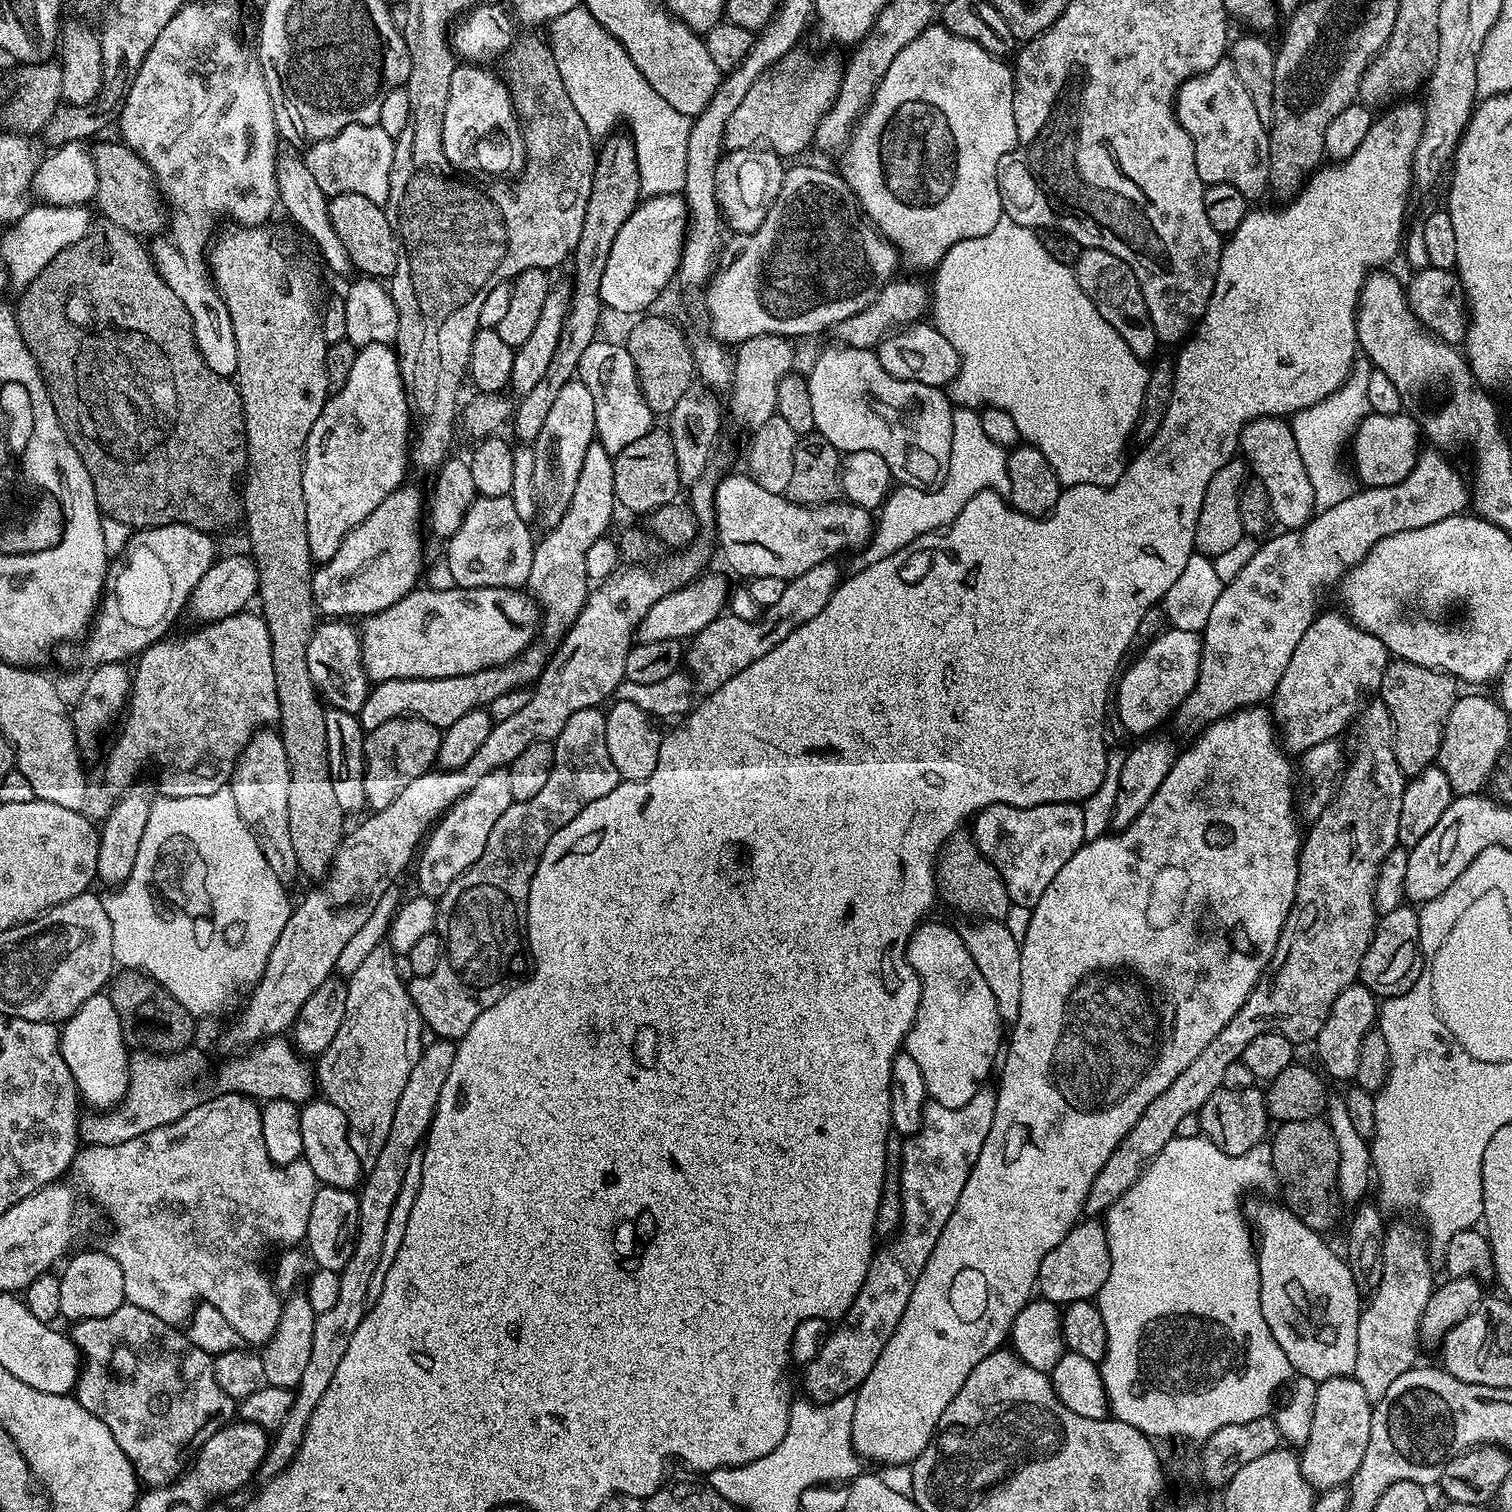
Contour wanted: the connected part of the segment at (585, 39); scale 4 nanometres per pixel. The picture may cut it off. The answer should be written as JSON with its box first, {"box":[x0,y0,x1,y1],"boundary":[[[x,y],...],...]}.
{"box":[548,6,691,197],"boundary":[[[581,6],[549,23],[548,45],[570,102],[586,123],[593,141],[607,139],[618,120],[630,124],[629,133],[639,158],[641,193],[645,197],[679,193],[686,178],[686,150],[689,146],[691,117],[675,110],[662,94],[646,81],[629,54],[613,35]]]}

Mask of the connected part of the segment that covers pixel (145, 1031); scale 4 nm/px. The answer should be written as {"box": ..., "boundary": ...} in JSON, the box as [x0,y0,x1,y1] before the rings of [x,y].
{"box":[110,970,197,1054],"boundary":[[[139,970],[117,971],[110,981],[110,995],[124,1027],[125,1044],[139,1046],[145,1052],[171,1054],[182,1052],[193,1043],[197,1021],[192,1013],[151,976]]]}

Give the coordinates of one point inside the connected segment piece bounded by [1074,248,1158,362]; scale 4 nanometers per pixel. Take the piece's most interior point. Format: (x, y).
(1107, 281)

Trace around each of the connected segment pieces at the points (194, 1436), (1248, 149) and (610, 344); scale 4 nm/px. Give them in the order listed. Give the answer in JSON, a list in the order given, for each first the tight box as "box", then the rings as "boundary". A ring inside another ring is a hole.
[{"box":[71,1302,238,1486],"boundary":[[[126,1302],[106,1318],[78,1320],[71,1328],[71,1338],[83,1356],[74,1395],[82,1406],[86,1406],[86,1410],[90,1410],[90,1414],[94,1414],[94,1418],[102,1418],[102,1422],[110,1426],[114,1442],[122,1446],[137,1477],[145,1485],[159,1486],[177,1479],[185,1471],[190,1453],[199,1450],[225,1424],[233,1423],[238,1412],[237,1401],[230,1399],[226,1390],[220,1388],[216,1375],[207,1367],[186,1373],[184,1380],[188,1384],[180,1388],[180,1364],[207,1365],[210,1358],[206,1350],[194,1346],[194,1342],[190,1342],[177,1325],[162,1322],[162,1318],[154,1318],[150,1310],[142,1310]]]},{"box":[1176,59,1269,202],"boundary":[[[1231,59],[1218,61],[1208,72],[1198,74],[1182,85],[1176,95],[1176,117],[1194,142],[1194,162],[1198,166],[1198,178],[1202,178],[1204,185],[1235,186],[1237,190],[1242,190],[1242,194],[1250,202],[1256,202],[1264,191],[1266,193],[1269,191],[1268,128],[1262,122],[1262,118],[1258,118],[1258,110],[1254,110],[1254,98],[1246,94],[1246,86],[1242,86],[1242,82],[1238,79],[1238,73],[1234,70]]]},{"box":[578,338,654,454],"boundary":[[[604,338],[590,342],[580,359],[578,379],[594,398],[595,437],[604,445],[606,451],[615,454],[626,450],[630,442],[638,442],[642,434],[652,431],[654,413],[644,397],[634,358],[623,343],[615,344],[614,341]]]}]

